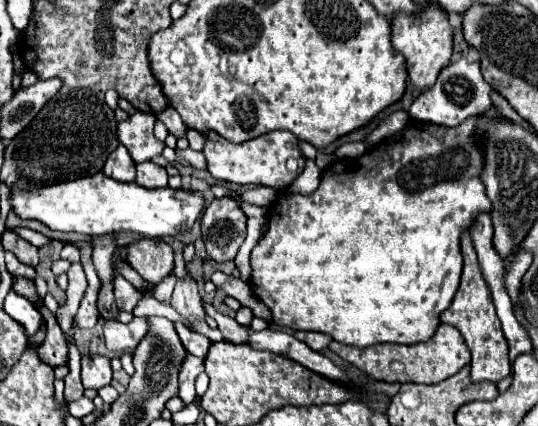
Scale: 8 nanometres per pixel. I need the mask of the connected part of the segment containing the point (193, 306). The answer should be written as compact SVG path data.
M188 276L186 280L178 280L178 282L176 282L176 288L174 288L170 306L172 306L184 320L188 320L188 324L190 324L190 328L192 328L194 332L208 336L212 342L223 340L219 329L212 329L206 324L206 312L204 312L204 308L202 308L202 298L200 298L200 294L198 294L196 282L194 282L190 276Z

